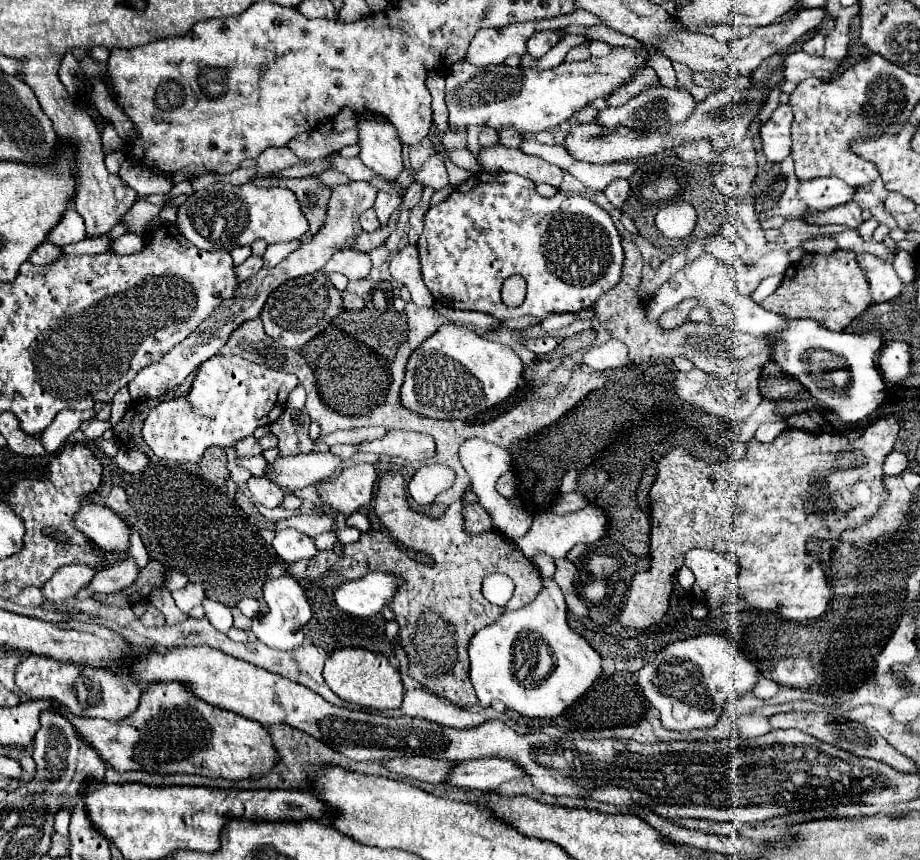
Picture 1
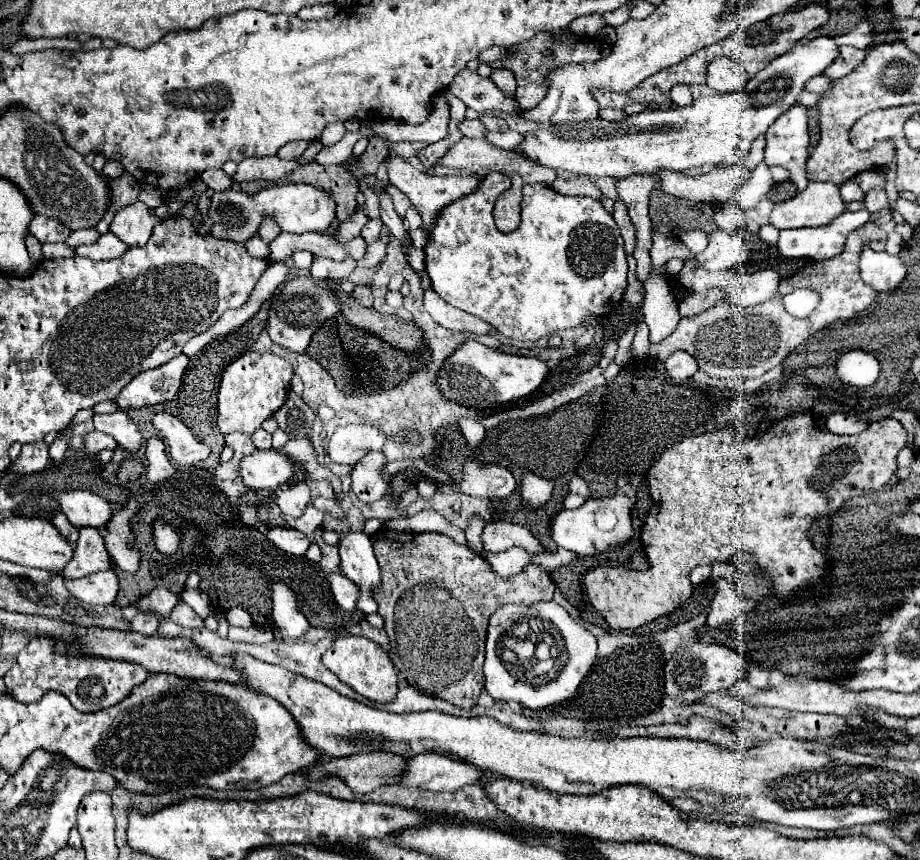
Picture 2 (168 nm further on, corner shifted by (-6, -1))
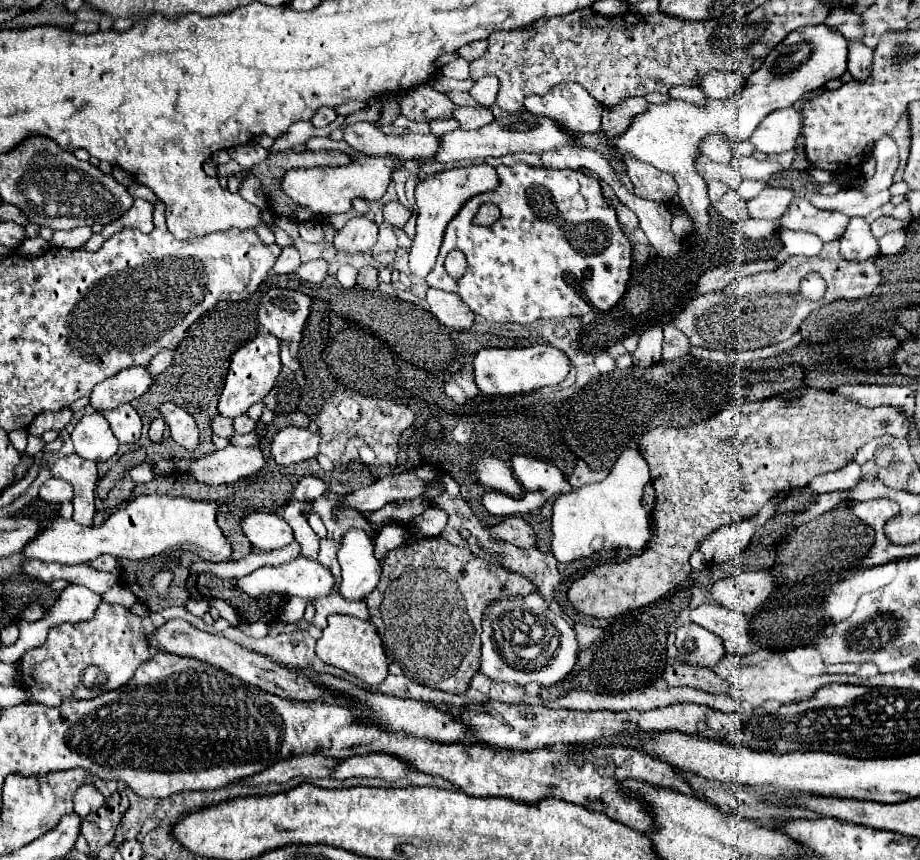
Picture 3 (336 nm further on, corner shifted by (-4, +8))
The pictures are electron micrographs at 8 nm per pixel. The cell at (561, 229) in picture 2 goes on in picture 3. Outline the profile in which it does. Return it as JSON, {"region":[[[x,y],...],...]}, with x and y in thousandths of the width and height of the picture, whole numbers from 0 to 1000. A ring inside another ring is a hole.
{"region":[[[572,191],[541,193],[539,200],[543,207],[541,219],[513,228],[485,263],[474,309],[463,321],[465,333],[500,342],[502,349],[530,374],[576,377],[587,370],[635,367],[665,358],[680,340],[687,284],[676,272],[670,247],[654,228],[652,214],[626,198],[576,195]],[[528,235],[543,242],[543,253],[535,263],[517,263],[513,256]],[[491,291],[504,293],[509,302],[509,314],[498,328],[485,321],[483,314],[483,302]]]}

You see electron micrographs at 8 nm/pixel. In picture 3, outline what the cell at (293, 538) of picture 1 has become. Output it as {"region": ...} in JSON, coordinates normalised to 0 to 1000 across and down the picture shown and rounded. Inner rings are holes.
{"region":[[[274,595],[265,605],[261,605],[261,614],[265,616],[274,635],[283,640],[309,637],[320,628],[320,619],[313,607],[291,595]]]}

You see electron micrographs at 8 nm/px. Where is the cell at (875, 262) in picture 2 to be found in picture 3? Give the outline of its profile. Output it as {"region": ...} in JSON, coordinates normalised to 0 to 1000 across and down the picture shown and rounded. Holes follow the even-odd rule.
{"region":[[[926,253],[920,272],[913,279],[913,295],[926,305],[952,302],[957,286],[946,270],[946,260],[939,253]]]}

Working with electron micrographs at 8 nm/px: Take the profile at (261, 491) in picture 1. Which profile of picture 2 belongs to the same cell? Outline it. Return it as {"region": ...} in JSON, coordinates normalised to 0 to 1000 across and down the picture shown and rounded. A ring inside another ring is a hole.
{"region":[[[326,559],[322,564],[317,562],[317,564],[304,566],[300,571],[300,580],[298,580],[298,585],[307,592],[307,597],[315,599],[315,601],[326,601],[337,583],[339,583],[339,576],[330,559]]]}

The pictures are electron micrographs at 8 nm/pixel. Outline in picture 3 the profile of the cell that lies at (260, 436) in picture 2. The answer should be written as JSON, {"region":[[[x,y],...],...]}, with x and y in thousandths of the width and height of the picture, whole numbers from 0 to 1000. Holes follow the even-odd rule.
{"region":[[[261,484],[259,488],[254,488],[254,500],[259,505],[272,505],[278,500],[278,495],[280,495],[280,488],[274,488],[272,484]]]}

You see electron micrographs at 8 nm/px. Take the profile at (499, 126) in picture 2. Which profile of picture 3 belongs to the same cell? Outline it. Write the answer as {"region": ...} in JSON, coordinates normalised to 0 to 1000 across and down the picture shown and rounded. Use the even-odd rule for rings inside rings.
{"region":[[[489,107],[487,112],[489,112],[491,119],[498,121],[498,123],[513,123],[513,126],[520,123],[520,121],[515,119],[515,114],[513,114],[509,107]]]}

